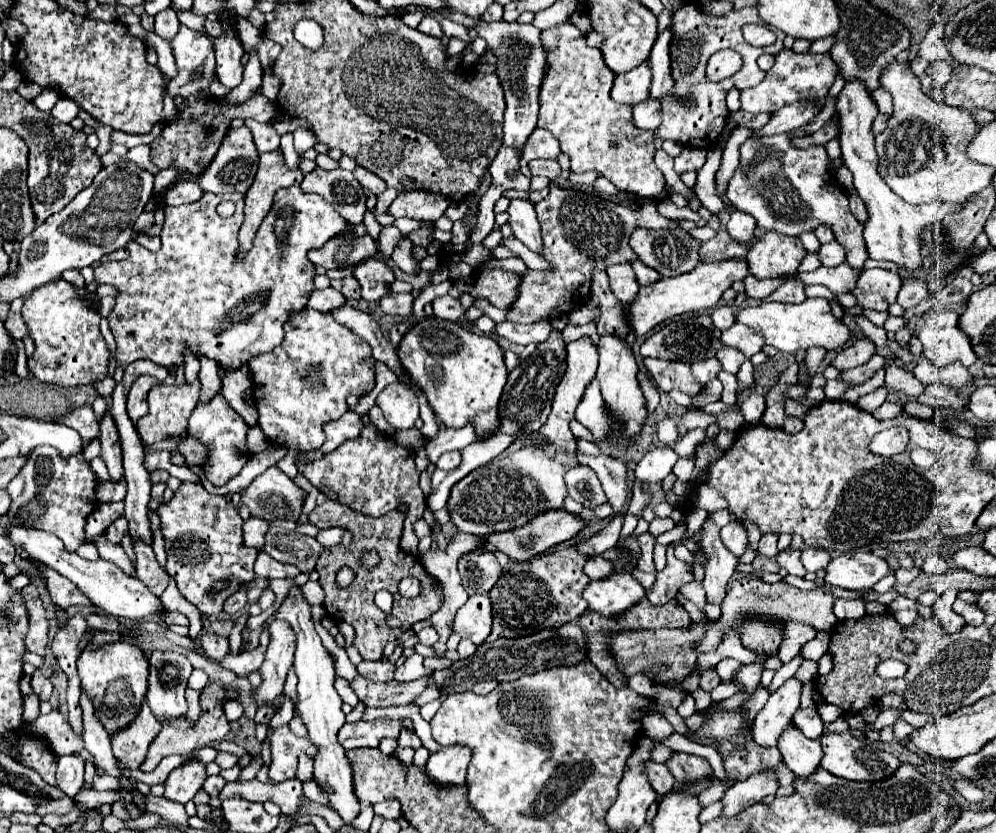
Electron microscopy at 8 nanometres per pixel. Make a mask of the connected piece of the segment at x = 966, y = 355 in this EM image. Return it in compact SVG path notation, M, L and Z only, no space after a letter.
M933 309L925 315L925 321L917 331L923 355L935 367L949 365L951 361L961 361L969 367L977 359L969 337L959 327L959 317L959 309Z

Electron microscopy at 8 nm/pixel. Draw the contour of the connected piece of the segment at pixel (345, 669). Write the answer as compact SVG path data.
M313 621L313 625L315 625L315 631L317 631L317 635L321 637L321 641L323 641L323 645L337 657L337 663L335 663L335 673L339 675L339 677L343 677L343 679L347 679L347 681L351 681L355 675L357 675L357 667L349 661L349 657L347 657L347 653L345 653L345 649L343 647L339 647L337 643L335 643L335 639L331 637L331 633L319 623L319 621Z

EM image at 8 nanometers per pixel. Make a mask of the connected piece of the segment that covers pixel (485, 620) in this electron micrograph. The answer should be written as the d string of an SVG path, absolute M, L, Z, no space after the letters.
M487 595L469 597L467 603L457 611L453 621L453 631L461 637L471 639L481 645L491 633L491 601Z

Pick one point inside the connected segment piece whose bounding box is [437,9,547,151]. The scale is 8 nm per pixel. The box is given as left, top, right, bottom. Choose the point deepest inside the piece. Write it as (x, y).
(521, 61)

